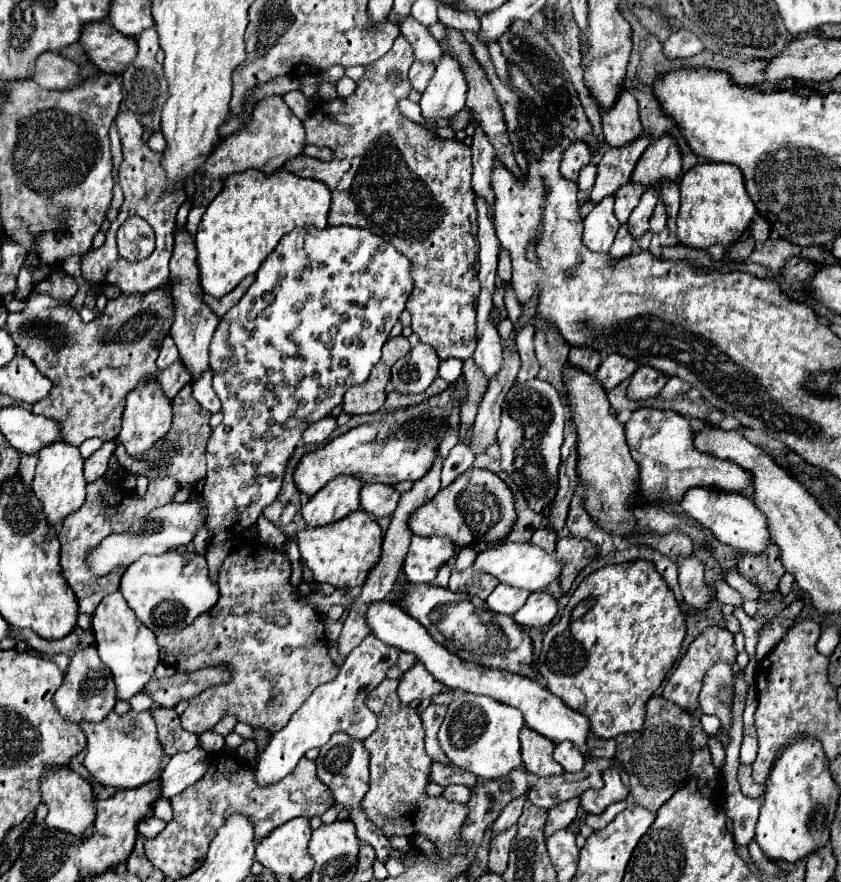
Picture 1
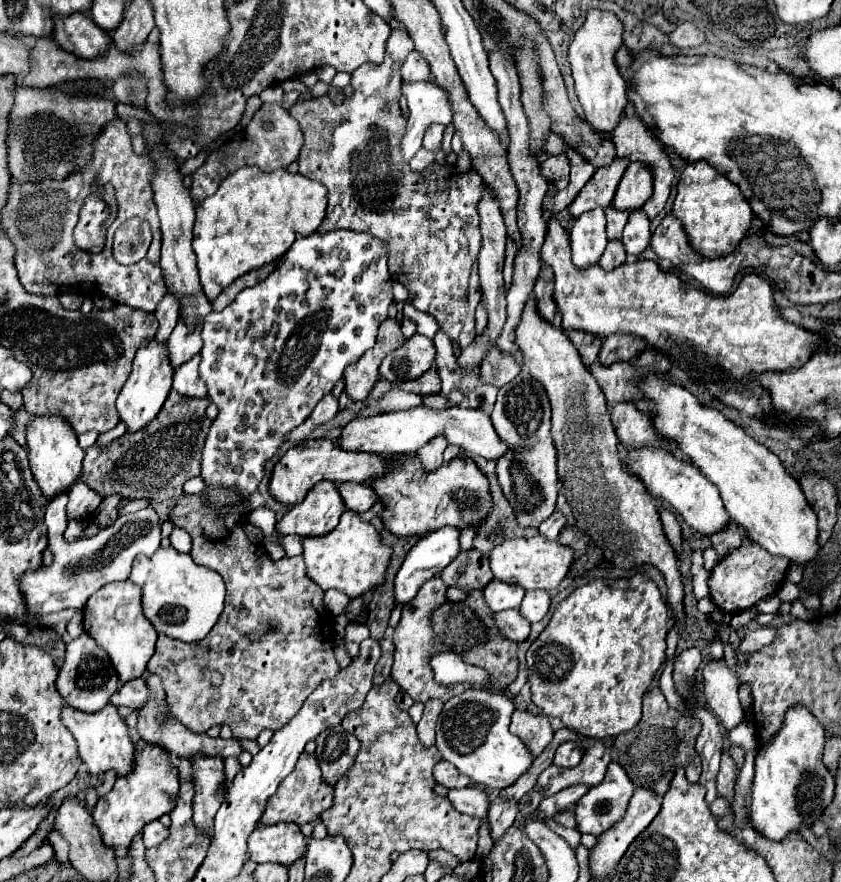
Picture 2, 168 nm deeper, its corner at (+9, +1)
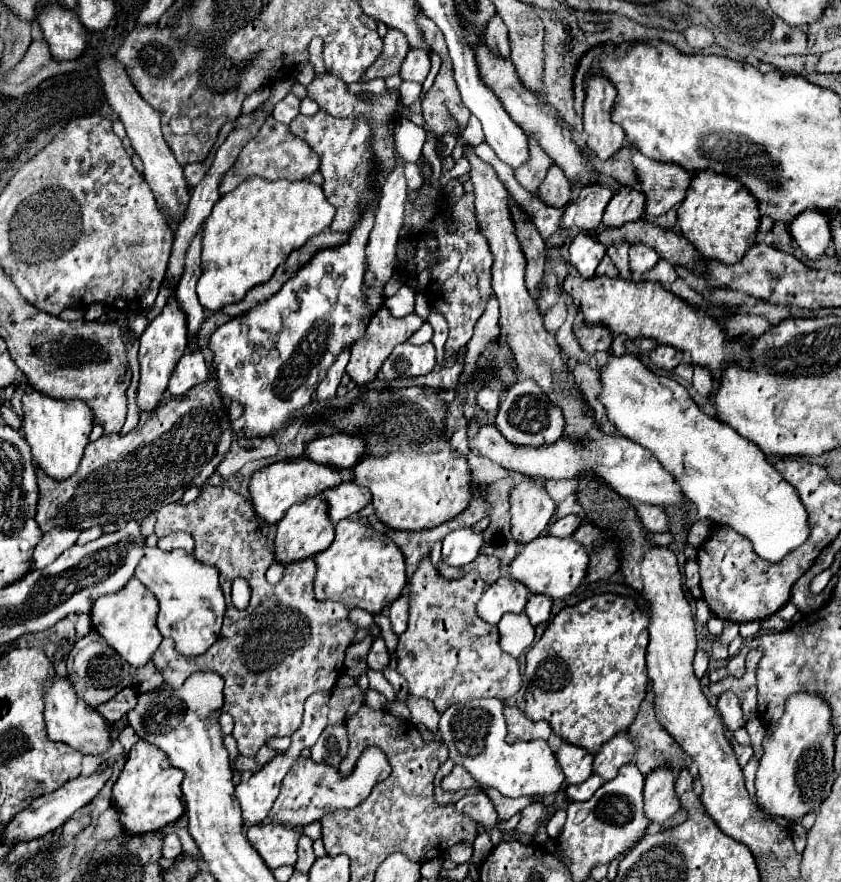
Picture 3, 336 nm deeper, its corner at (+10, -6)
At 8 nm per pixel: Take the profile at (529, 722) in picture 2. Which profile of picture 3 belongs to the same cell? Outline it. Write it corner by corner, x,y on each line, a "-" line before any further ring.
505,707
503,711
505,719
507,719
507,741
515,743
515,741
535,741
535,739
549,739
551,735
551,727
545,721
529,721
517,707

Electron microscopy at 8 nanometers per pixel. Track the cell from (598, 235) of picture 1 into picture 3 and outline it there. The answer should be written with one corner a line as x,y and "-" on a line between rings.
579,231
569,245
569,263
583,279
593,279
595,269
605,253
607,247
599,239
593,239
593,235
587,231

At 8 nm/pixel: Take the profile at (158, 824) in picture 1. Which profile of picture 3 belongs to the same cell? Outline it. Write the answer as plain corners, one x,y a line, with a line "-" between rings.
175,833
163,835
163,849
161,851
163,851
163,857
167,857
167,859
175,859
181,853
181,843

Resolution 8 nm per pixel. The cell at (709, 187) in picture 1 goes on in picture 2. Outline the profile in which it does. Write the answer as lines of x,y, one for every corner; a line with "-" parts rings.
704,160
690,162
686,170
680,174
672,214
682,222
692,246
700,250
706,258
720,258
734,252
734,248
748,232
754,216
740,188

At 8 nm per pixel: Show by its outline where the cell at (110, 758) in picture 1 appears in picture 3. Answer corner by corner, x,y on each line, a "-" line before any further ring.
55,677
53,687
45,693
45,723
47,737
51,741
67,743
79,749
83,755
103,755
111,749
111,727
95,709
89,709
83,699
77,699
69,681
61,681

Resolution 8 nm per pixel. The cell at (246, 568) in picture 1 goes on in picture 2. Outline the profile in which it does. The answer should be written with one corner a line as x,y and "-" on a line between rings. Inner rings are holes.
222,486
204,488
202,494
184,494
174,508
170,510
168,520
186,530
192,536
192,558
196,564
204,564
216,570
226,584
226,606
218,624
210,634
194,644
186,644
166,634
158,636
156,652
148,662
148,672
162,678
166,690
166,702
188,730
204,734
210,726
228,724
236,740
256,740
264,728
280,730
288,724
304,700
320,686
322,680
328,680
340,672
340,666
334,658
332,644
332,626
334,616
324,606
324,590
318,588
306,576
306,564
302,556
282,558
274,562
264,544
254,544
248,540
244,526
248,522
248,512
244,510
244,500
232,492
222,490
-
224,506
234,506
226,516
220,516
-
330,616
330,640
324,636
324,622
-
202,668
216,670
224,676
222,686
212,688
210,682
202,678

